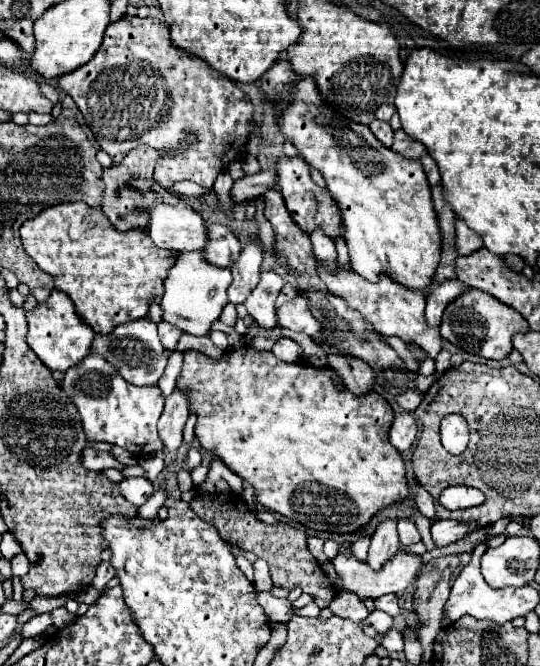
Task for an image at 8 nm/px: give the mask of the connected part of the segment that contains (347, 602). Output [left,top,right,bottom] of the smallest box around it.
[329,591,377,637]

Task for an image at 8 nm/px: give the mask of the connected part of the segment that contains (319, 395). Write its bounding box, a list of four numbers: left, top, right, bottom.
[177,345,407,533]

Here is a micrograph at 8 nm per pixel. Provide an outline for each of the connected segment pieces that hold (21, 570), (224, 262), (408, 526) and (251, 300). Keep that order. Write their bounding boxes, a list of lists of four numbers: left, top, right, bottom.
[[11,553,29,577],[205,223,241,267],[397,519,421,547],[245,271,283,329]]

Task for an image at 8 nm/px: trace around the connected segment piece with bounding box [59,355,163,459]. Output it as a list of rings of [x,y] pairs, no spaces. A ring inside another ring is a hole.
[[[87,355],[77,367],[71,367],[59,385],[81,413],[83,431],[89,441],[107,441],[127,449],[133,457],[143,459],[161,449],[157,437],[157,419],[163,407],[159,387],[137,387],[127,383],[113,365],[97,355]]]

